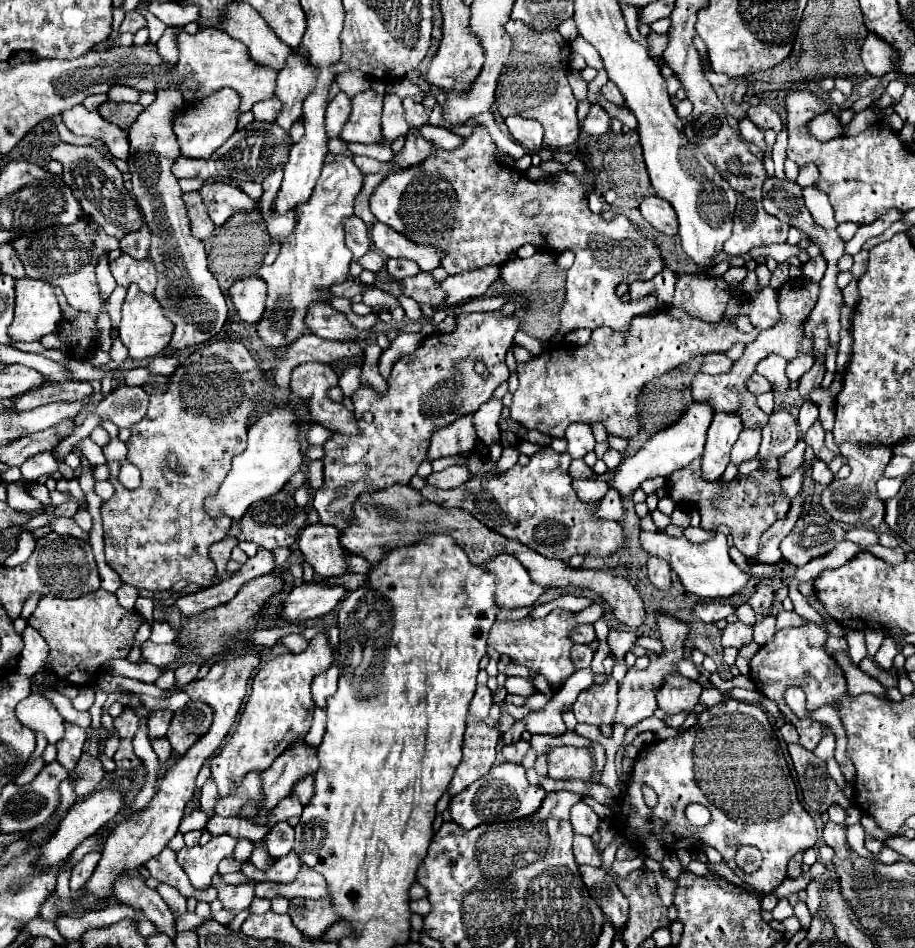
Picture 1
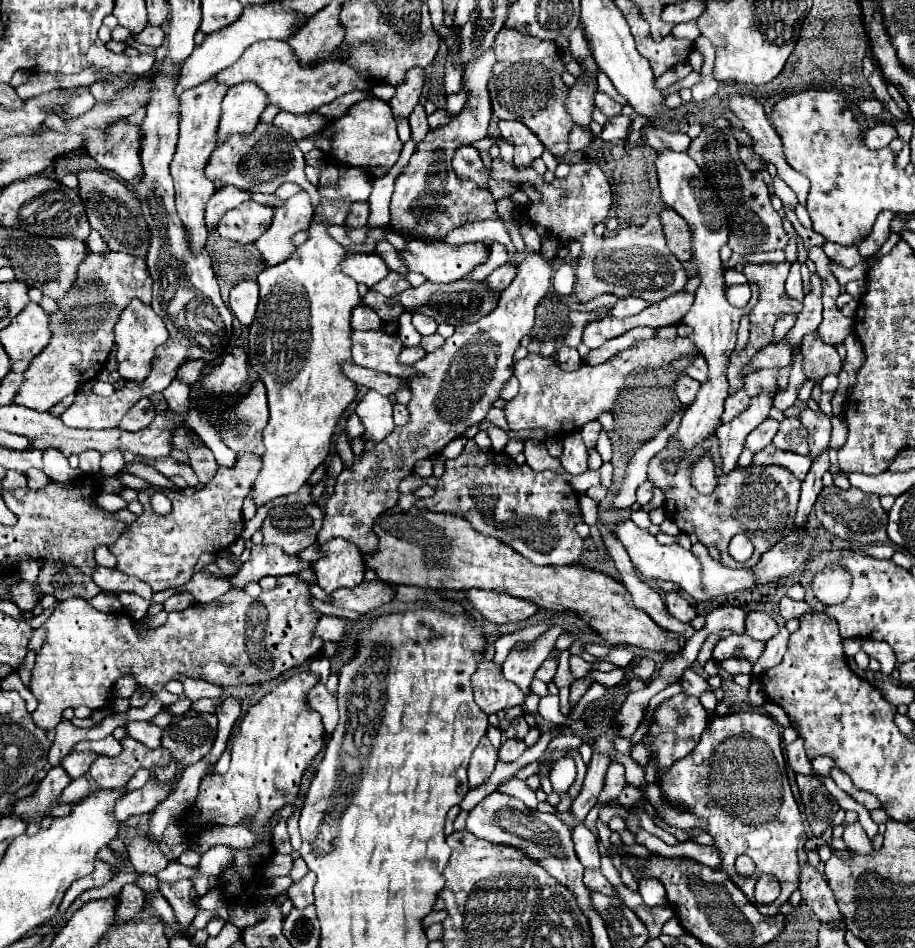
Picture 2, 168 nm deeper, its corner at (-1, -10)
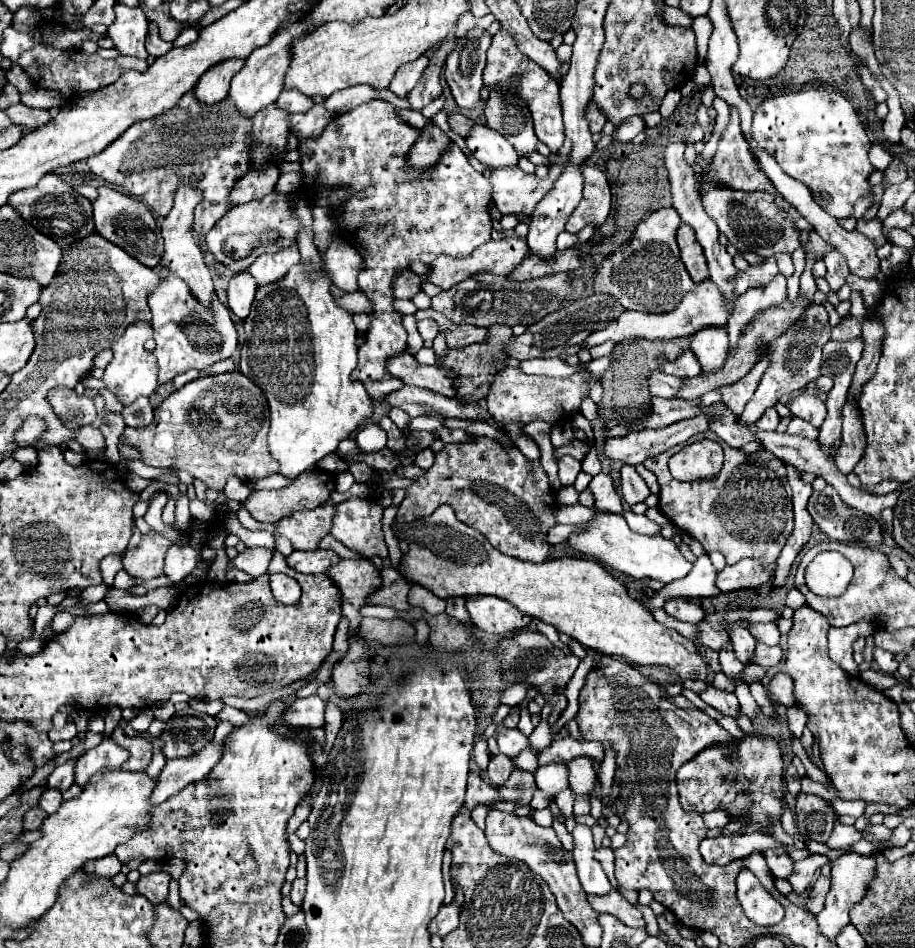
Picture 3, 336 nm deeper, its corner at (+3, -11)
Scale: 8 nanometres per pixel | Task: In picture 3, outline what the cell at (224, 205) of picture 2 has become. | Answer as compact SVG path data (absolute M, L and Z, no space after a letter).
M267 163L267 167L263 169L251 169L243 179L237 181L235 189L231 191L233 205L265 197L267 193L273 191L277 179L279 179L279 169L275 167L275 163Z

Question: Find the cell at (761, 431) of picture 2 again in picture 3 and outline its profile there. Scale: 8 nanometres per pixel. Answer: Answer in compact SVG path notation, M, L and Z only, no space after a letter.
M771 407L771 409L767 409L767 411L763 413L763 417L757 421L757 427L759 427L759 429L765 429L765 431L775 431L777 425L779 425L779 421L781 421L781 417L779 417L777 411Z

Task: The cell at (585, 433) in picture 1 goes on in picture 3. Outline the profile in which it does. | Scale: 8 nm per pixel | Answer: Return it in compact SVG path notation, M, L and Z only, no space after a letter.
M565 455L565 457L561 457L557 461L557 465L559 465L559 481L561 481L561 485L563 487L573 485L577 473L581 471L581 463L577 459L573 459L571 455Z

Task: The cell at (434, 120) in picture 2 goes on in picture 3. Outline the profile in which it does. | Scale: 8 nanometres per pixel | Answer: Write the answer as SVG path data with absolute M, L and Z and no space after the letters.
M459 113L449 115L449 125L451 125L451 129L453 129L455 133L459 133L461 137L469 135L469 127L473 127L471 119L469 119L469 117L465 117L465 115L459 115Z

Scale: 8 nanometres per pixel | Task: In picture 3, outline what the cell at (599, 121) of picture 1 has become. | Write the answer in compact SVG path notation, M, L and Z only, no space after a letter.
M629 117L625 119L617 131L615 131L615 139L617 141L631 141L635 135L639 135L645 129L645 121L641 117Z

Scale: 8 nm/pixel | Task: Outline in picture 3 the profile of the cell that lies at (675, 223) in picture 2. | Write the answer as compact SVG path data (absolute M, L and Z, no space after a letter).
M681 225L677 231L677 243L681 249L681 259L695 283L703 283L709 277L709 269L705 263L705 255L701 251L701 245L695 239L695 231L689 225Z

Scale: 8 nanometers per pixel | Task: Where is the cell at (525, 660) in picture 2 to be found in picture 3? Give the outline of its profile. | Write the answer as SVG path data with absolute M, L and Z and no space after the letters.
M526 707L519 708L520 708L520 720L517 727L524 735L529 737L533 730L535 729L531 721L531 714Z

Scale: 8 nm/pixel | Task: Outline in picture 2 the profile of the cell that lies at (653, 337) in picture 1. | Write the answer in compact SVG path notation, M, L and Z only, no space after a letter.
M649 338L639 340L625 352L609 358L603 364L591 366L583 364L573 372L565 372L557 366L553 358L543 358L539 354L529 354L523 360L515 362L515 376L519 380L519 394L507 402L505 416L511 430L545 430L549 438L559 436L561 432L581 430L587 422L597 420L603 412L615 412L617 398L625 388L625 380L637 374L637 360L643 362L643 368L661 368L677 358L693 352L693 342L689 338L661 340Z

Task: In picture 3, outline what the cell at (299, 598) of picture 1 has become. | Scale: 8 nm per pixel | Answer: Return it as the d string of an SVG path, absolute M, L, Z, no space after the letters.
M393 567L381 571L383 585L369 597L369 605L387 605L397 611L409 611L407 595L411 589L411 583Z

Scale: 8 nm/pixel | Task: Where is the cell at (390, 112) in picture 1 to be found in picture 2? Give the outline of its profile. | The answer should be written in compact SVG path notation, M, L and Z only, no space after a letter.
M413 68L407 72L405 82L395 88L395 96L389 100L389 106L393 110L395 120L407 118L413 112L413 108L419 104L423 82L425 82L425 70Z

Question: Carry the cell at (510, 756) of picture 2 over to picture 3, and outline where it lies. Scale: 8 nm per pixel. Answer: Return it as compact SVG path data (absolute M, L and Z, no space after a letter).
M499 727L497 743L501 753L507 757L515 757L517 753L529 747L529 739L519 729L509 729L509 727Z

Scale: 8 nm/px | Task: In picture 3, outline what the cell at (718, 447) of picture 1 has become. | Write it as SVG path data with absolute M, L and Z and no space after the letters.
M811 303L805 311L805 323L799 331L795 331L795 327L791 327L789 331L785 331L785 335L781 335L781 339L773 339L773 343L769 343L769 357L771 357L769 367L763 373L763 377L759 381L759 389L755 391L753 399L747 403L743 415L739 417L739 425L753 425L769 407L773 407L779 401L779 397L803 391L809 381L817 379L821 375L821 371L819 371L821 349L829 339L831 339L829 315L823 305Z

